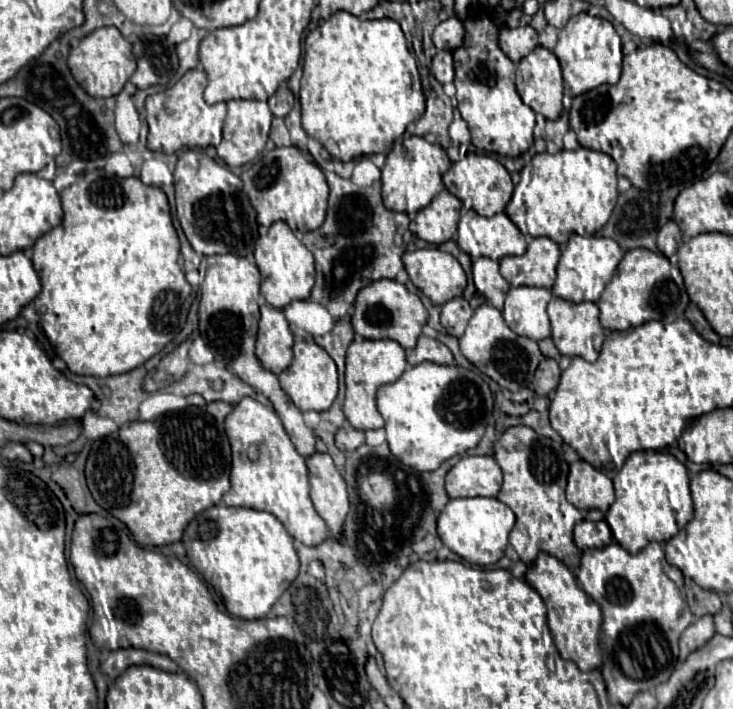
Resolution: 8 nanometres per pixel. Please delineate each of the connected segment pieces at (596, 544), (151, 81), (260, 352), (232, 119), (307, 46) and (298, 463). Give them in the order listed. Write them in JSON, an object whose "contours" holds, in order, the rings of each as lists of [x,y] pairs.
{"contours":[[[[581,520],[575,526],[575,544],[579,550],[603,548],[611,542],[613,542],[613,534],[611,534],[611,528],[605,520],[598,522]]],[[[141,56],[141,58],[137,58],[137,70],[133,72],[131,82],[137,88],[149,88],[149,86],[161,84],[161,76],[155,72],[155,68],[153,68],[151,62],[145,56]]],[[[261,306],[261,320],[257,332],[257,356],[261,364],[279,374],[293,360],[293,332],[279,308]]],[[[229,100],[227,108],[229,110],[227,110],[225,124],[223,124],[223,140],[217,146],[217,156],[227,166],[233,168],[233,166],[247,164],[265,148],[273,114],[271,114],[267,102],[263,102],[263,100]]],[[[335,12],[307,34],[304,42],[303,78],[301,78],[301,116],[303,130],[319,140],[327,152],[341,162],[351,158],[387,152],[409,122],[415,122],[425,112],[425,96],[413,52],[407,48],[401,26],[395,20],[365,20],[349,12]]],[[[243,398],[227,416],[225,432],[233,448],[233,462],[229,476],[231,488],[221,502],[225,506],[265,510],[273,514],[297,542],[305,546],[321,544],[329,536],[329,528],[309,498],[309,472],[305,458],[295,450],[285,434],[277,412],[253,398]]]]}

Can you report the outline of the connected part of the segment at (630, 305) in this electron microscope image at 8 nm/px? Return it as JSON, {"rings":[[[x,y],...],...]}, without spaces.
{"rings":[[[635,248],[627,252],[617,268],[613,280],[605,286],[597,306],[601,310],[601,324],[609,330],[627,330],[633,326],[641,326],[649,320],[673,322],[683,316],[689,306],[689,296],[681,290],[671,278],[671,264],[665,256],[655,254],[645,248]]]}

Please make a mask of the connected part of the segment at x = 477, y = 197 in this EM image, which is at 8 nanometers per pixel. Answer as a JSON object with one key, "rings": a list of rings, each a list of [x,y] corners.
{"rings":[[[467,154],[465,158],[457,160],[445,174],[443,174],[445,188],[457,196],[465,208],[473,208],[481,216],[495,216],[505,210],[507,202],[513,194],[513,182],[509,172],[503,164],[499,164],[495,158],[485,154]]]}

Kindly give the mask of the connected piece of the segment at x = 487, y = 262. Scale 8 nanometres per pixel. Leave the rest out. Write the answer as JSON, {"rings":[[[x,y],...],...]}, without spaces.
{"rings":[[[477,258],[473,262],[473,280],[477,290],[493,304],[497,310],[503,310],[503,300],[509,290],[509,282],[499,274],[499,262],[491,258]]]}

